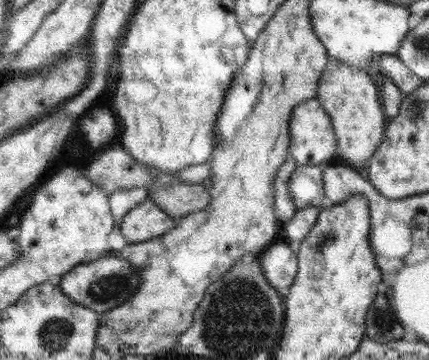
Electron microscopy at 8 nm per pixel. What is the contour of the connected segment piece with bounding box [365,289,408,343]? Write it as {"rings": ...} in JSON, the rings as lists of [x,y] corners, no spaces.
{"rings":[[[381,289],[366,312],[365,336],[379,343],[388,343],[402,338],[404,334],[408,334],[407,330],[400,324],[396,312],[390,307],[385,290]]]}

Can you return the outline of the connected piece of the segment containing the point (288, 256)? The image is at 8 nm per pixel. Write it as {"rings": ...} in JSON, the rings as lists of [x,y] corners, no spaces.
{"rings":[[[271,244],[259,254],[262,272],[268,283],[274,287],[281,297],[290,293],[295,276],[298,272],[296,254],[284,244]]]}

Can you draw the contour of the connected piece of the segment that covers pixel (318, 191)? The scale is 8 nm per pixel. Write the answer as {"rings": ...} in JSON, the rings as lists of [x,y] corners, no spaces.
{"rings":[[[325,164],[314,166],[299,165],[290,178],[289,190],[296,209],[310,206],[323,208],[323,170]]]}

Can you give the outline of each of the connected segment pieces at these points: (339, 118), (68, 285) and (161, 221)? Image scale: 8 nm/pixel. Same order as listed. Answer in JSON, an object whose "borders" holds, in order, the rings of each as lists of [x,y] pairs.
{"borders":[[[[329,59],[320,75],[318,92],[315,96],[330,116],[338,150],[336,154],[346,160],[348,165],[359,168],[368,164],[384,136],[387,118],[379,101],[378,90],[374,85],[370,70],[359,69],[340,63],[338,59]]],[[[108,255],[106,257],[97,256],[88,262],[76,265],[60,278],[58,287],[75,304],[82,304],[101,314],[125,304],[132,296],[135,296],[138,284],[140,284],[140,273],[132,267],[132,263],[114,255]]],[[[148,198],[137,208],[126,212],[119,228],[128,244],[142,243],[163,236],[174,228],[176,217],[162,211],[154,200]]]]}

